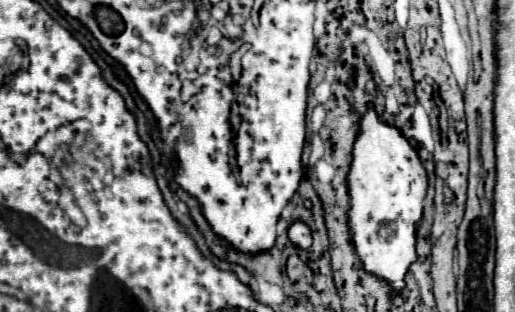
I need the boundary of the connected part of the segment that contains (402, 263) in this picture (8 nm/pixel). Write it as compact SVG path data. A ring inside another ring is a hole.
M374 104L360 116L360 130L352 146L352 164L346 176L348 182L348 232L362 270L384 280L390 286L390 296L400 296L406 290L406 274L418 260L416 234L422 222L428 176L418 156L418 150L408 142L400 128L380 120Z

